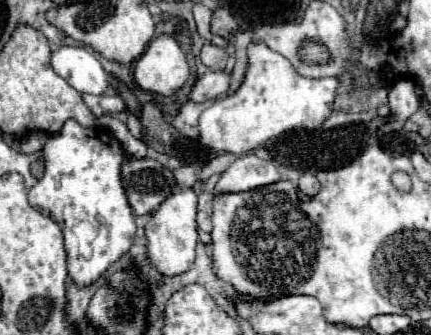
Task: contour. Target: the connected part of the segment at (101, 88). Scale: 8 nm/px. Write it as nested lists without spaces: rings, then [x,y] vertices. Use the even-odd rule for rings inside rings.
[[[52,47],[50,65],[80,93],[102,95],[108,87],[108,73],[86,47]]]

